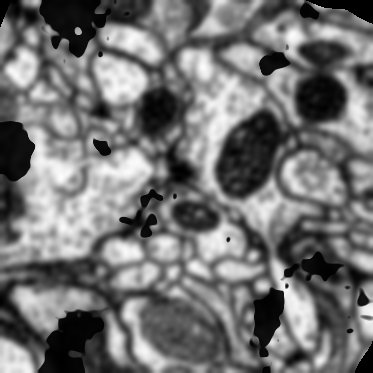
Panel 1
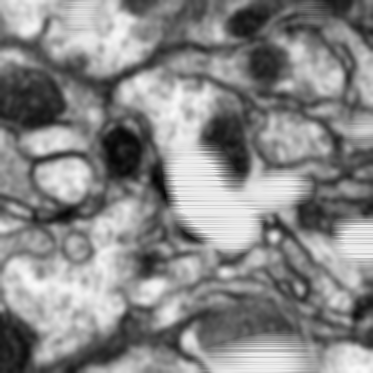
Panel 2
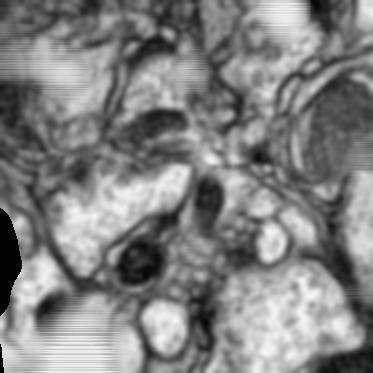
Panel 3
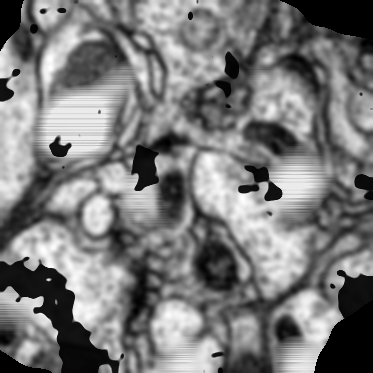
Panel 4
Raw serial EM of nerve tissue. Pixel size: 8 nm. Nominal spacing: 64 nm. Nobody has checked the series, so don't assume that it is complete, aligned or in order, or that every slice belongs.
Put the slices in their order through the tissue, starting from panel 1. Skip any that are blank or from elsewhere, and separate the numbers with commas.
1, 2, 3, 4

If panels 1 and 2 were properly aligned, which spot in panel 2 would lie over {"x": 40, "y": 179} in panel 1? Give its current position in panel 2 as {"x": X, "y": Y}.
{"x": 42, "y": 304}

